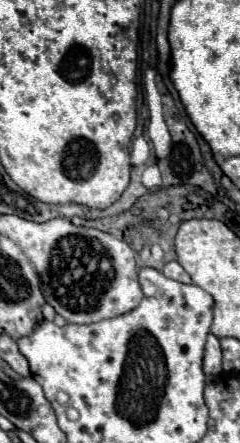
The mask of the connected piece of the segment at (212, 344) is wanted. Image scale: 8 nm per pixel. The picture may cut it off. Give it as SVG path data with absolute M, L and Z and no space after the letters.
M209 334L207 344L205 344L203 370L205 370L205 374L221 374L223 372L221 364L223 364L223 356L221 356L221 348L219 348L219 338Z

